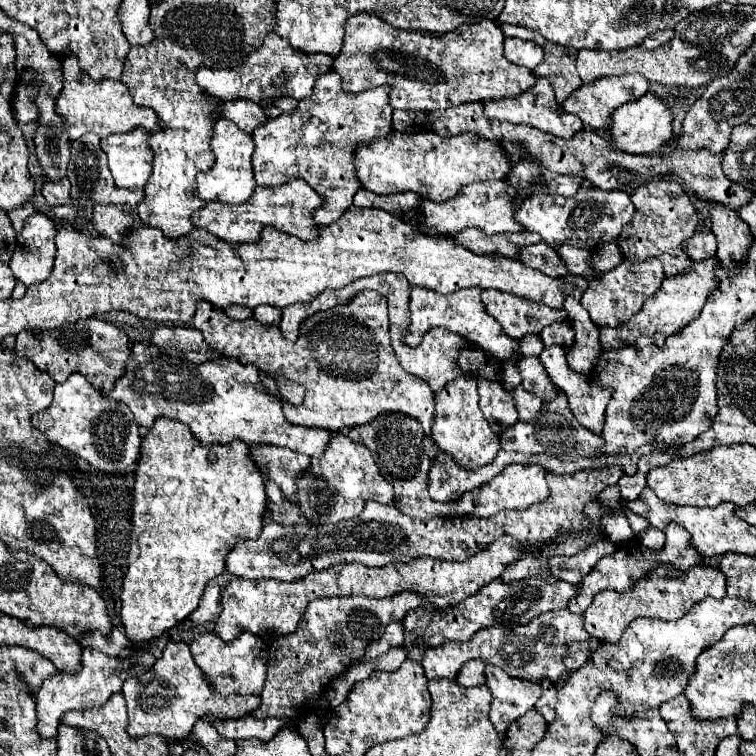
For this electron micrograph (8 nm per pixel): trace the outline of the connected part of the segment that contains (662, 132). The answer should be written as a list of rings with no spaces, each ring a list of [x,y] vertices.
[[[647,93],[637,101],[621,105],[611,115],[607,135],[609,135],[609,141],[611,141],[613,149],[625,151],[625,153],[643,153],[643,155],[647,155],[647,153],[655,153],[665,141],[669,141],[673,137],[671,121],[673,121],[673,115],[671,115],[669,107],[661,99],[657,99],[655,95]]]

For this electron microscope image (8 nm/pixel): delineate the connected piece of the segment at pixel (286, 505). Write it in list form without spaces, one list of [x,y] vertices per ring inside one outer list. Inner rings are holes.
[[[283,499],[281,505],[275,505],[269,501],[269,515],[273,521],[281,523],[281,525],[297,525],[297,523],[309,523],[303,513],[299,511],[299,507],[287,499]]]

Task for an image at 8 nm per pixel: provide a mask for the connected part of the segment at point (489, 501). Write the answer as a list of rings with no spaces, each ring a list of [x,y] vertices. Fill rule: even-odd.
[[[509,465],[489,483],[479,487],[479,495],[475,499],[473,517],[491,517],[503,509],[527,509],[529,505],[541,503],[547,499],[549,489],[545,483],[545,469],[539,465]]]

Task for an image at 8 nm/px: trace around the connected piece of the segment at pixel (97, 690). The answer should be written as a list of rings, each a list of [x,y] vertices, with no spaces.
[[[83,649],[83,669],[79,673],[67,673],[67,671],[59,671],[55,677],[45,679],[41,691],[37,693],[37,717],[39,717],[39,735],[43,739],[55,737],[57,735],[57,727],[59,727],[59,719],[63,713],[71,711],[71,709],[87,709],[87,707],[103,707],[103,703],[117,691],[121,691],[121,685],[127,677],[131,675],[143,675],[143,671],[147,671],[147,667],[151,667],[151,663],[155,663],[157,657],[151,651],[141,651],[135,657],[107,657],[101,651],[91,651],[91,649]]]

